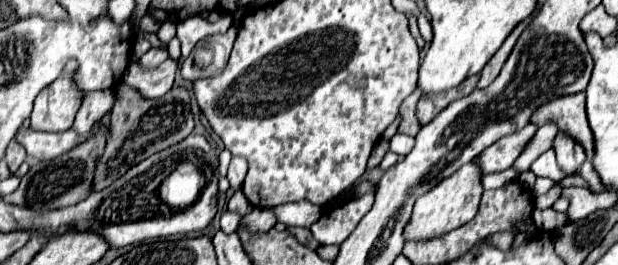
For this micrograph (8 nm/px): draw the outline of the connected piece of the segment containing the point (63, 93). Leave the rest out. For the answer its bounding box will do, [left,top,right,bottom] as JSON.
[31,61,85,131]

